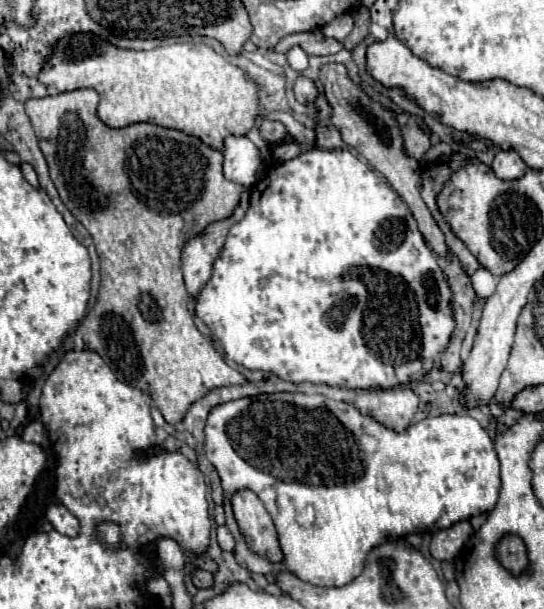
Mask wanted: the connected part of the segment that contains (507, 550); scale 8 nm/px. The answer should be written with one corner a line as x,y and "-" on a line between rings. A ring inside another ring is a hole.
515,535
503,537
501,543
497,545
497,559
513,575
521,573
527,567
527,555
525,555
523,541

